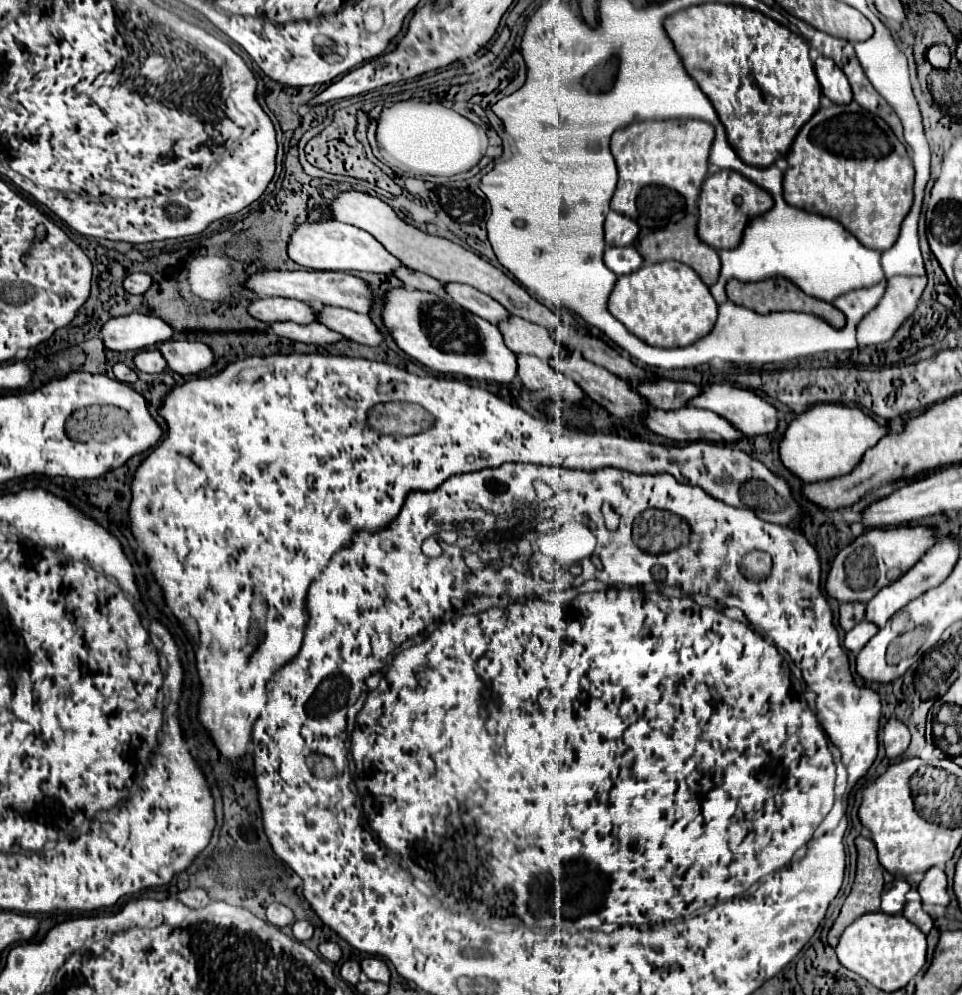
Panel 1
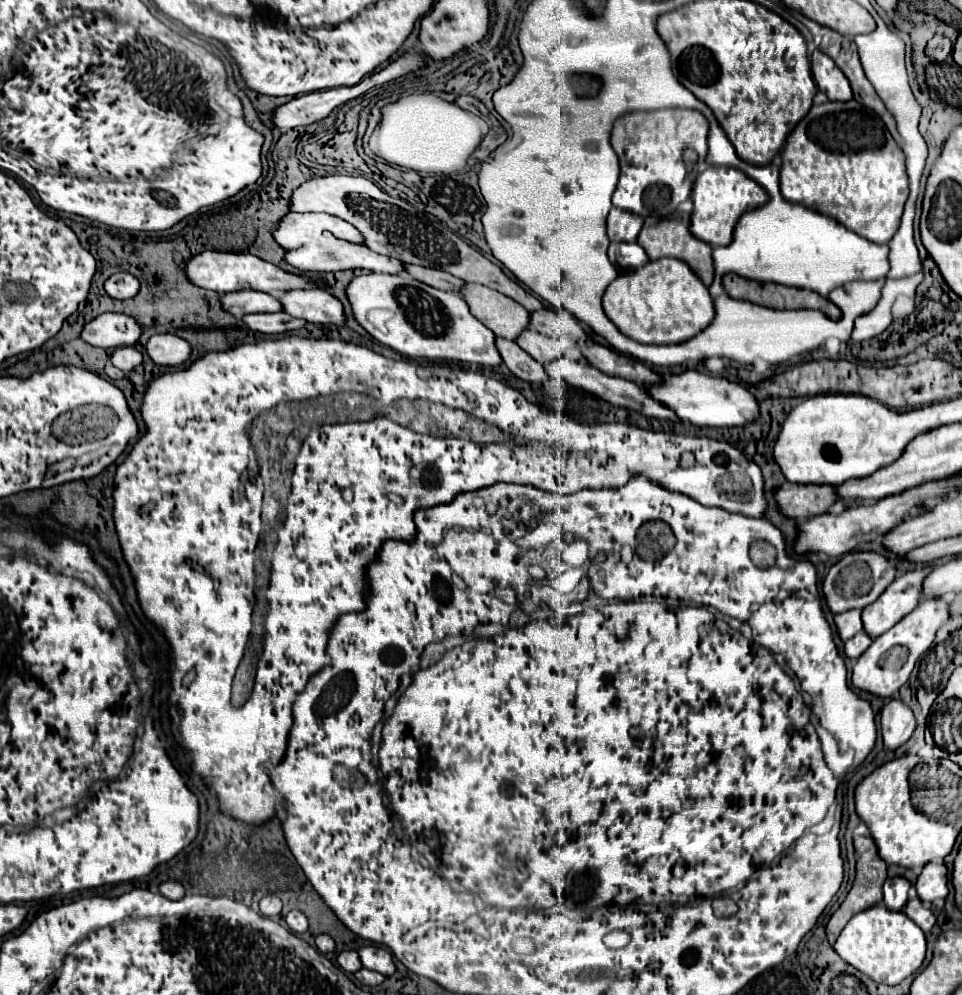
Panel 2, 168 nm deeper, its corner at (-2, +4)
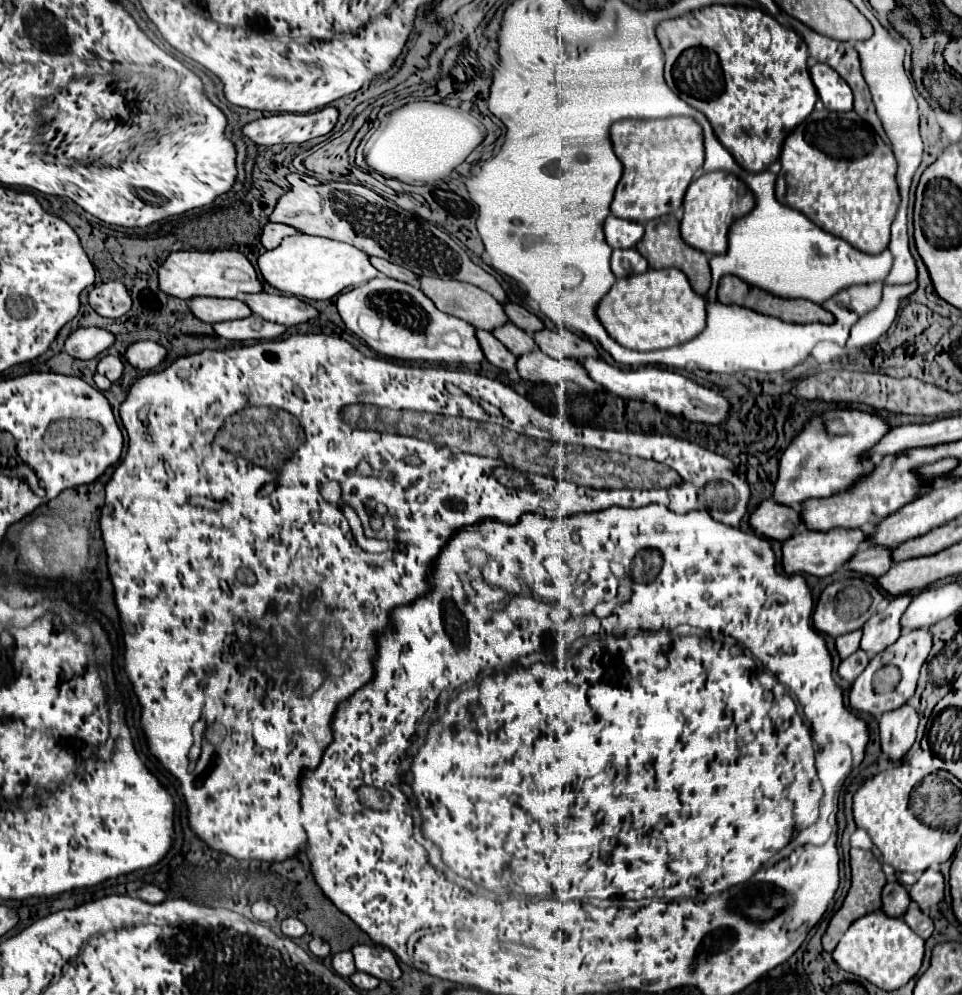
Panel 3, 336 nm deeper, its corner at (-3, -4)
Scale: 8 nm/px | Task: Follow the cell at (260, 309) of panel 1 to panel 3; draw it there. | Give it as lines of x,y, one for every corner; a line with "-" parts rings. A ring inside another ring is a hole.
193,298
189,308
199,320
203,320
207,324
239,320
239,318
247,318
253,314
249,310
249,306
245,306
245,302
221,300
221,298

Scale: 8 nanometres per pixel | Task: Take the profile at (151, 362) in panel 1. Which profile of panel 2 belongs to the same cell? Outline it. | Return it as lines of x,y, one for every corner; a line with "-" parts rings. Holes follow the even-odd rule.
122,346
122,348
116,348
116,350
112,352
110,362
112,362
116,368
120,368
122,372
130,372
130,370
134,370
136,366
142,364
142,354
140,354
136,348
132,348
132,346

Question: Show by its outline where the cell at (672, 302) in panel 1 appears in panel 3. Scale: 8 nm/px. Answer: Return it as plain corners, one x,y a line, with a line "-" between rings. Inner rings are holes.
677,268
619,278
599,302
597,316
613,340
641,352
685,344
701,334
707,324
705,298
691,288
687,276

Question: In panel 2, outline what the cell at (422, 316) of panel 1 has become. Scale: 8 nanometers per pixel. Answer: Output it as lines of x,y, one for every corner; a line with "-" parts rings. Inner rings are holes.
362,274
346,286
346,298
356,322
380,344
404,356
480,366
502,364
494,346
496,336
468,314
466,302
454,292
436,290
406,274

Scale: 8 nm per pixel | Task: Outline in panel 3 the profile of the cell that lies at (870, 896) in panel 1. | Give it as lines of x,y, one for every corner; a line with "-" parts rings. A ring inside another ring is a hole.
851,848
851,888
849,888
849,894
841,906
839,912
835,912
835,916
831,918
829,922
829,928
823,936
823,948
827,952
831,952
837,944
839,944
839,938
845,934
845,930
849,928
849,924
853,924
857,918
869,914
869,912
875,912
881,908
881,890
885,886
885,874
883,874
883,868
881,868
881,862
873,856
871,850
857,850
857,848

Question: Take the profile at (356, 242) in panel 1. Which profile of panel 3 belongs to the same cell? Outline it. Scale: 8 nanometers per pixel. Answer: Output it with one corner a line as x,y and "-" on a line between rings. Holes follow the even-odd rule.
269,222
269,224
263,228
261,244
263,244
267,250
273,250
273,248
277,248
277,246
281,244
281,240
287,238
287,236
301,236
301,232
285,226
285,224
273,224
273,222

